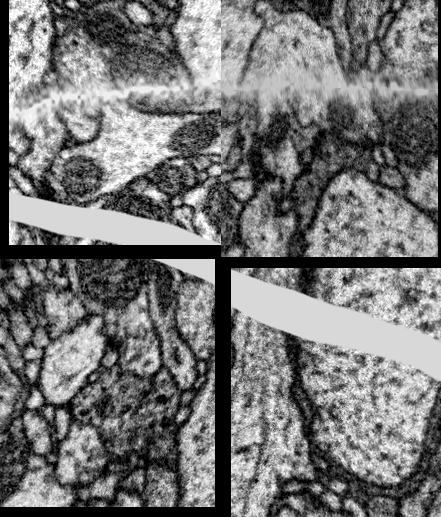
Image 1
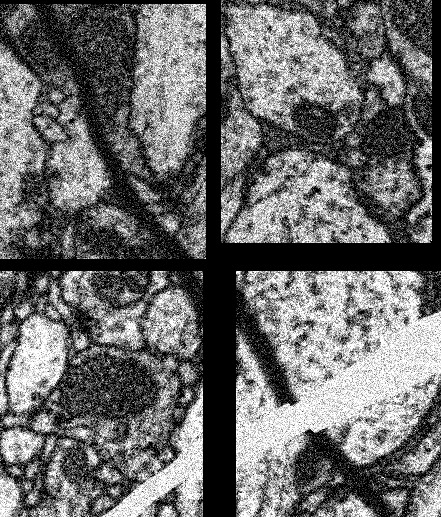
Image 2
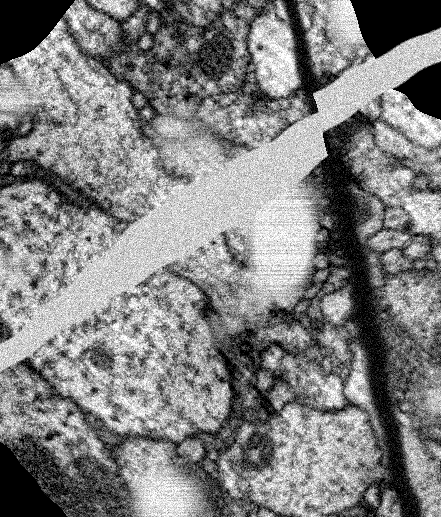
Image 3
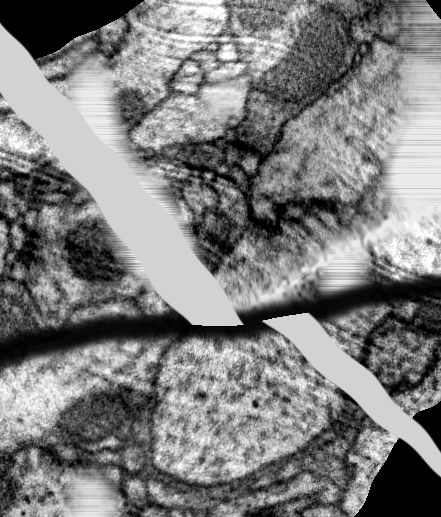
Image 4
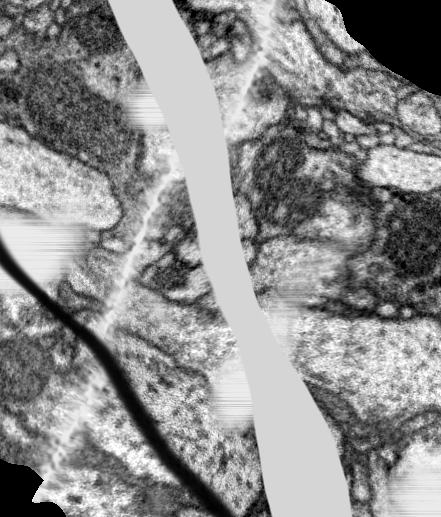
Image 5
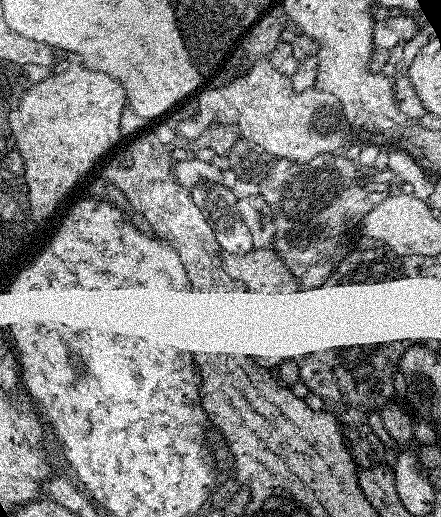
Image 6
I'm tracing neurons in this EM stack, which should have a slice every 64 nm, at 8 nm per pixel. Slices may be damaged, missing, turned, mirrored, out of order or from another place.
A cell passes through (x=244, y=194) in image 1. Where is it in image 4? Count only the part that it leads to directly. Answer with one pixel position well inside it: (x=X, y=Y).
(x=230, y=202)

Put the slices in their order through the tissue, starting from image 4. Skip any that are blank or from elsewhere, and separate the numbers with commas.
4, 2, 5, 6, 3, 1

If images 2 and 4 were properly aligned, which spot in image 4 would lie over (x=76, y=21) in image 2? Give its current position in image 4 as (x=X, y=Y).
(x=328, y=14)

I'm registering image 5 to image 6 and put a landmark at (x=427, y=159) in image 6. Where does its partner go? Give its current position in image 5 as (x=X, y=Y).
(x=364, y=107)

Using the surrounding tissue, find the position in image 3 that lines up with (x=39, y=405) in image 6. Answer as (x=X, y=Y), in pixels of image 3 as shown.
(x=50, y=380)

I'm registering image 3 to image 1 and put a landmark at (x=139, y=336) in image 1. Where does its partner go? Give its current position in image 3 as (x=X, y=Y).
(x=240, y=119)

